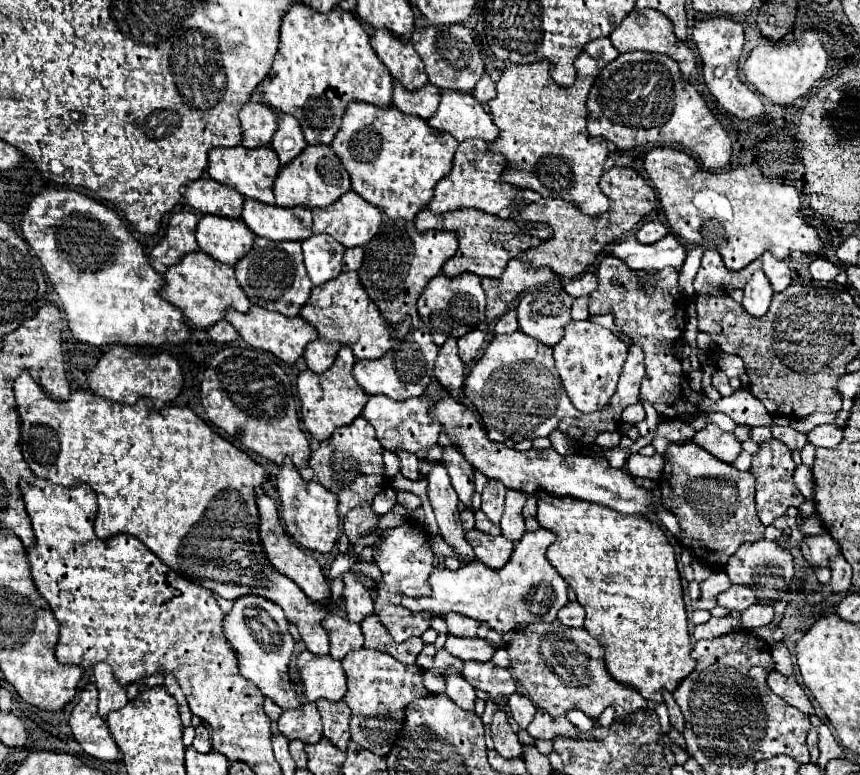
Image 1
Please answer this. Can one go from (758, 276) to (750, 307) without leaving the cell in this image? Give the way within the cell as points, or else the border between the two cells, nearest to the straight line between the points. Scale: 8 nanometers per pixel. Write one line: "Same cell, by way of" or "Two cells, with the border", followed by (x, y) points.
Same cell, by way of (754, 307)

